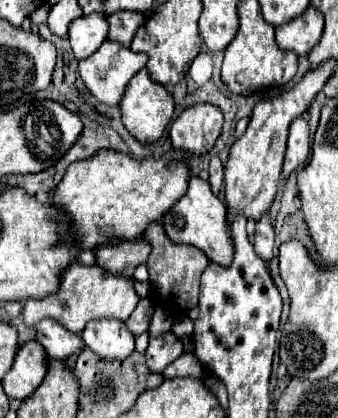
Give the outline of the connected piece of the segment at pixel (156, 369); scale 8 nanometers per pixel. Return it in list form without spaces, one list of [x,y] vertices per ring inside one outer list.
[[[165,333],[149,339],[149,347],[145,351],[147,367],[153,373],[163,373],[163,369],[183,355],[183,343],[173,333]]]

